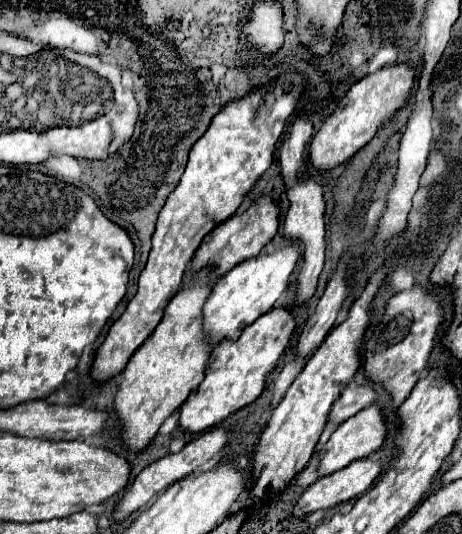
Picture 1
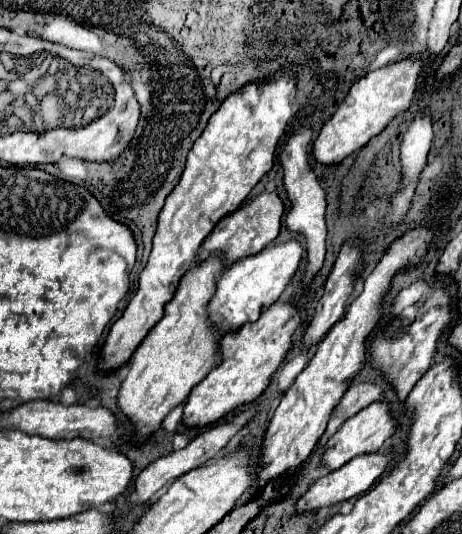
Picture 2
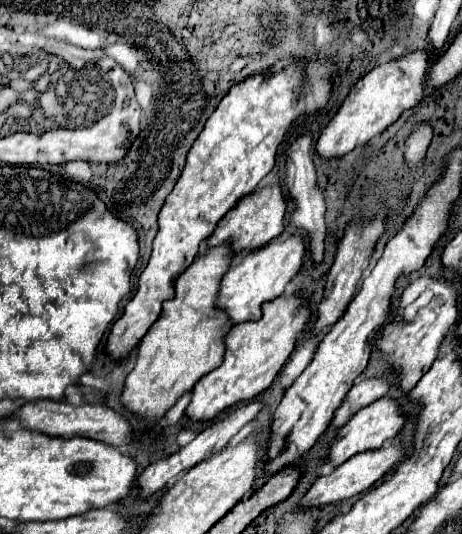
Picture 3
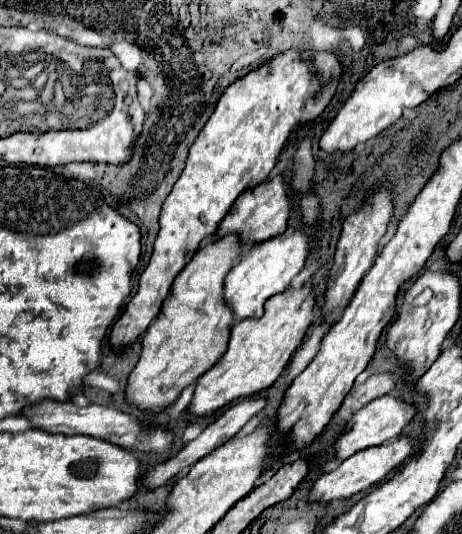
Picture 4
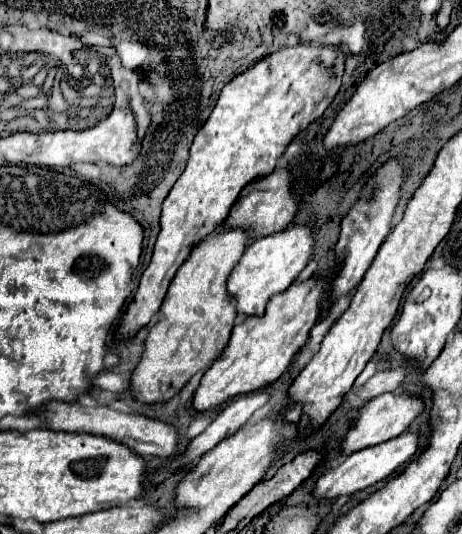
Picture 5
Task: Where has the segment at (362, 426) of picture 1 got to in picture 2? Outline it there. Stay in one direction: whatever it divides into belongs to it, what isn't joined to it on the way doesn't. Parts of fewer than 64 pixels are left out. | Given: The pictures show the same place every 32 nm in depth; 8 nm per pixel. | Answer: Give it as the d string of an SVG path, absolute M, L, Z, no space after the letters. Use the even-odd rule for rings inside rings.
M374 402L368 408L364 408L358 414L354 414L352 418L348 418L338 428L338 432L326 444L326 452L322 456L322 464L328 466L330 470L336 470L342 464L346 464L348 460L352 460L354 456L360 456L360 454L366 454L366 452L376 452L382 446L382 442L388 440L396 430L398 430L398 420L394 418L390 404L388 402Z

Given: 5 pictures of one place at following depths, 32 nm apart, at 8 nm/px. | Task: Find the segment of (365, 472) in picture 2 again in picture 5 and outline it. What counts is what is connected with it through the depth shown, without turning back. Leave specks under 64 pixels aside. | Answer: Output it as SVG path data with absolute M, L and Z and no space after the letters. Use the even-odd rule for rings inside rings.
M404 432L388 442L382 442L382 444L376 444L376 446L350 454L340 466L336 466L334 470L320 476L320 480L316 482L314 494L326 496L326 498L336 498L342 494L352 494L352 492L364 490L364 488L388 478L392 472L396 472L402 464L406 464L416 454L416 450L420 446L420 438L422 438L420 432Z

